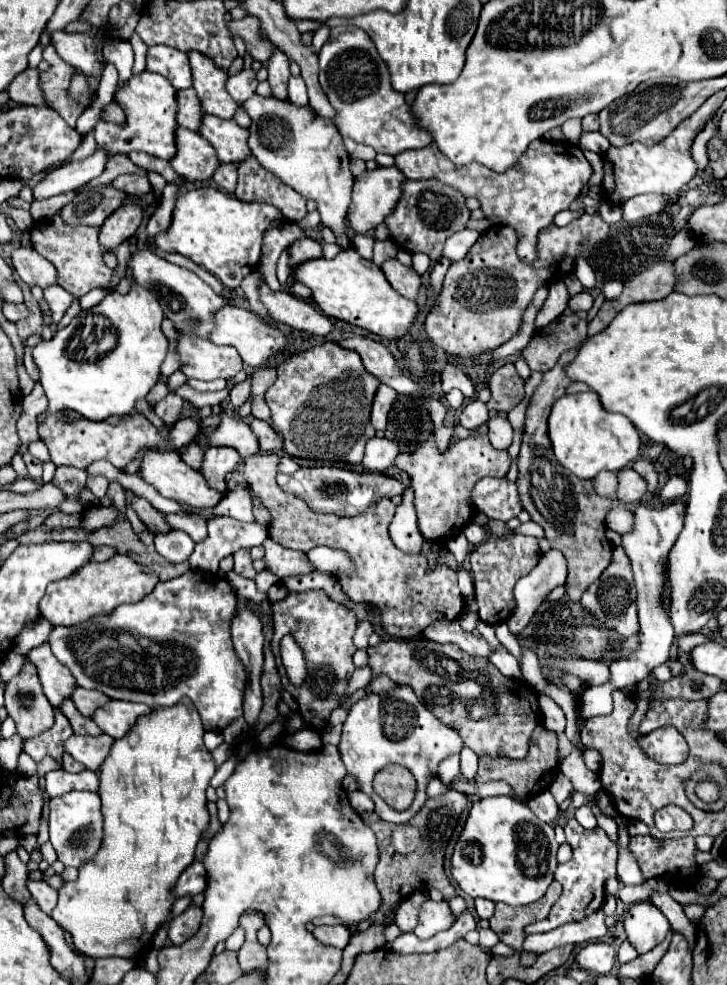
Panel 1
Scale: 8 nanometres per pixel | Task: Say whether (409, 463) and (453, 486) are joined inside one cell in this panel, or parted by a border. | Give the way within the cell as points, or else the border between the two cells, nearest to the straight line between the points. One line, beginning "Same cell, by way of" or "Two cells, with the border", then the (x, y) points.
Same cell, by way of (413, 470), (430, 473)

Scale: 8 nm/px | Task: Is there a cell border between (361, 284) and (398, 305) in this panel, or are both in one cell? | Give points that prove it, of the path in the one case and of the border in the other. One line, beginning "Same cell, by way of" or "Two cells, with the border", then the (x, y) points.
Same cell, by way of (371, 298)

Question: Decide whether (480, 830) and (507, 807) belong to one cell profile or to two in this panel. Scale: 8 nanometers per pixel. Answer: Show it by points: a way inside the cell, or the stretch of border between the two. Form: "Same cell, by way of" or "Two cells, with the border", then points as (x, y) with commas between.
Same cell, by way of (492, 814)

